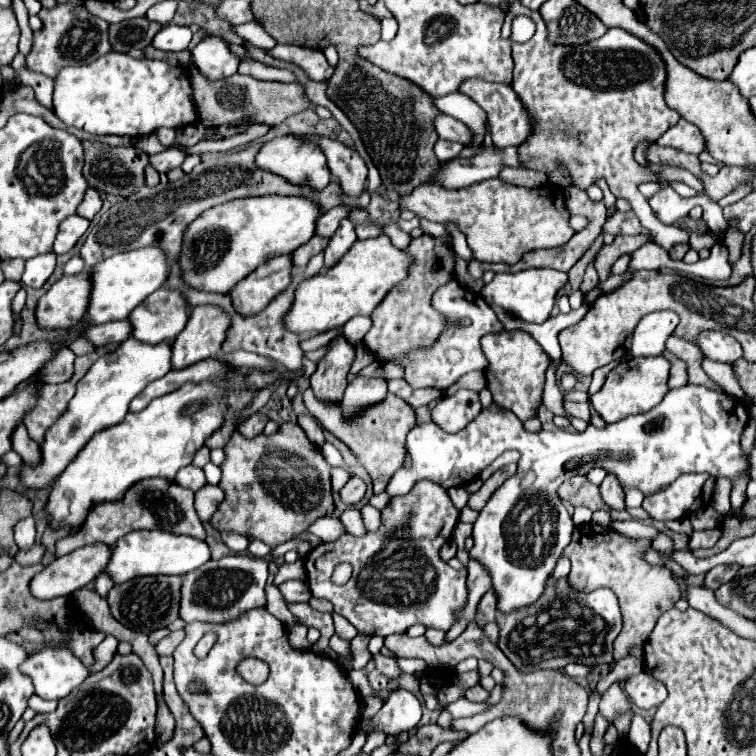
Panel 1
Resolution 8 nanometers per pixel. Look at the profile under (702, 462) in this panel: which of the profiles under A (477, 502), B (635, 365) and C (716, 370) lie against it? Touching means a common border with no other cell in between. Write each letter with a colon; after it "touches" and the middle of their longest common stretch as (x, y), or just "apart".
A: touches (500, 486)
B: touches (642, 412)
C: touches (733, 398)

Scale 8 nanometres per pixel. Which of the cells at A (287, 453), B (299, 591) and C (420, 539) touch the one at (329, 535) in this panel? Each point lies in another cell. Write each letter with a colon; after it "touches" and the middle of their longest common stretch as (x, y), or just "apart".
A: touches (317, 519)
B: apart
C: touches (335, 541)

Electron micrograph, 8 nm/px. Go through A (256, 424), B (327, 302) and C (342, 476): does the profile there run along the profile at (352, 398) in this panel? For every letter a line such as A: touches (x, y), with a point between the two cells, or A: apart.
A: apart
B: apart
C: apart

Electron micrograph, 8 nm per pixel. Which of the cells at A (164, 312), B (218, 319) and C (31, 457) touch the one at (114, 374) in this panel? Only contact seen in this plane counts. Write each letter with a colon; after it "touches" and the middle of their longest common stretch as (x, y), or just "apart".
A: touches (150, 343)
B: touches (171, 355)
C: touches (39, 461)

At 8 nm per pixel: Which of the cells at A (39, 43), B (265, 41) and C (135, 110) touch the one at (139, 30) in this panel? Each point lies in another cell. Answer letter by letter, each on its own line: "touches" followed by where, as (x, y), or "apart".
A: touches (109, 37)
B: apart
C: touches (119, 52)

